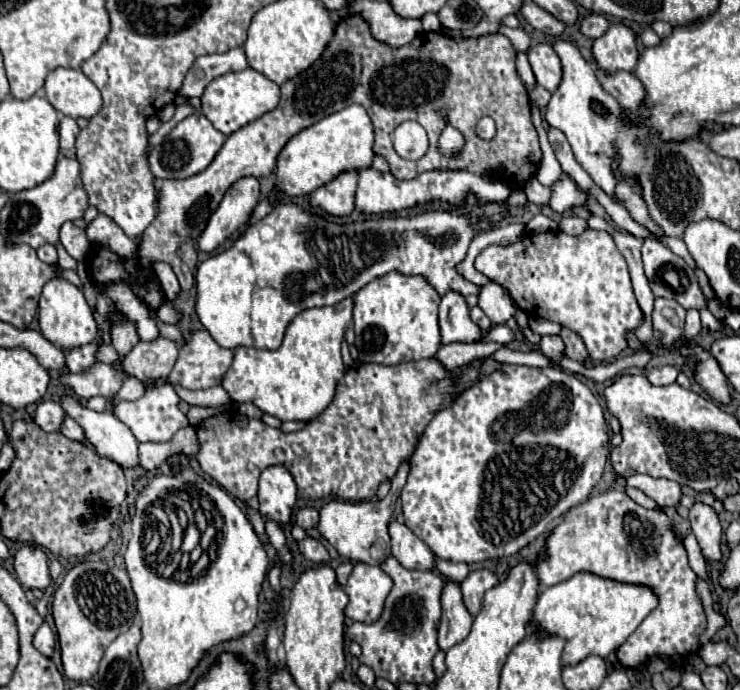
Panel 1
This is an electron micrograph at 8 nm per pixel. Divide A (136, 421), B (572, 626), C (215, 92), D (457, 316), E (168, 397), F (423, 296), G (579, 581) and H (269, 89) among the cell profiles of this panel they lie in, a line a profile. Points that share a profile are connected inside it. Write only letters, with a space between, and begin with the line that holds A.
A E
B G
C H
D
F

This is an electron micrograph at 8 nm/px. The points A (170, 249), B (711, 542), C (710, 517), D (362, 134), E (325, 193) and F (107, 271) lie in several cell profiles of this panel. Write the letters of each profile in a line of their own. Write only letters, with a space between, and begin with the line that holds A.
A F
B C
D
E

